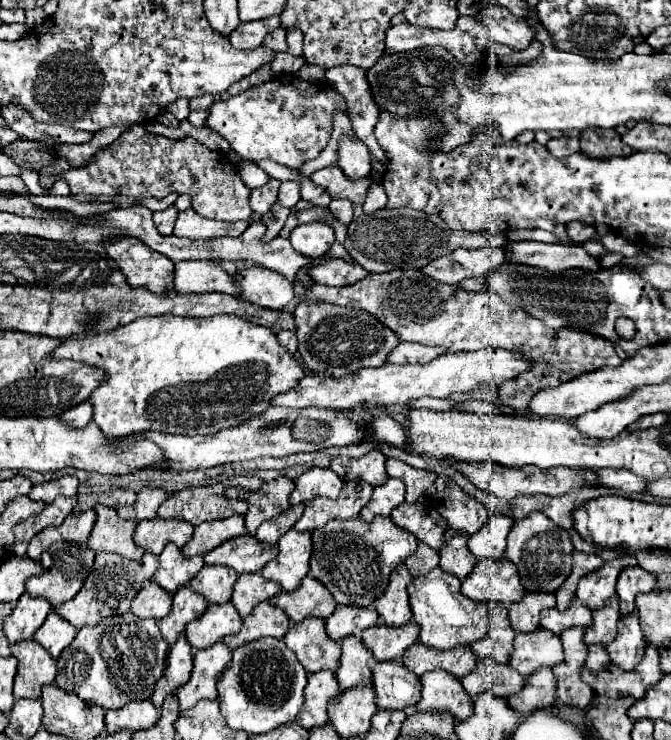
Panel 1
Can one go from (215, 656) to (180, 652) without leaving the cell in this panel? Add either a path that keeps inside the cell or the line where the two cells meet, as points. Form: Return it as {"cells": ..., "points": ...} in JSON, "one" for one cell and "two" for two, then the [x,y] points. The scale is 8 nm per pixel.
{"cells":"two","points":[[176,693],[177,688],[186,684],[189,678],[191,678],[194,650]]}

